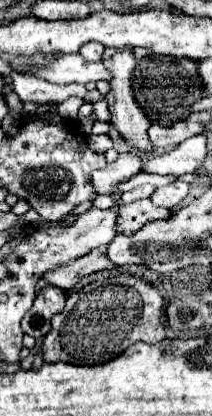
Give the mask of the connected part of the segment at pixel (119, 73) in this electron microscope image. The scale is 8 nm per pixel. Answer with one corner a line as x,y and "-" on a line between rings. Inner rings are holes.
125,47
125,49
115,51
113,57
103,59
103,65
113,73
111,91
107,95
107,103
109,103
109,111
111,111
111,123
115,123
115,127
121,133
121,137
127,139
139,151
149,151
151,149
151,143
147,139
147,129
149,129
151,121
147,119
145,111
139,107
139,103
135,99
135,93
133,93
133,73
137,69
137,59
135,59
133,51
135,51
133,47

